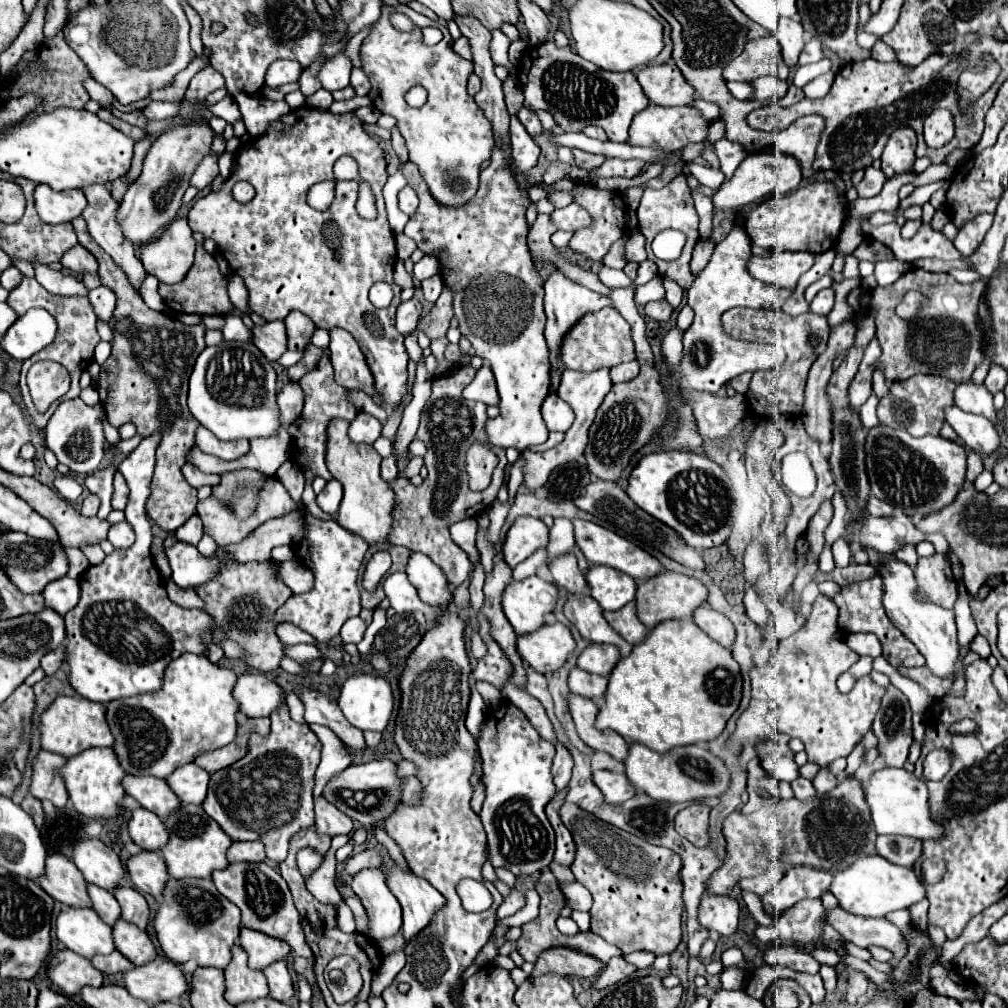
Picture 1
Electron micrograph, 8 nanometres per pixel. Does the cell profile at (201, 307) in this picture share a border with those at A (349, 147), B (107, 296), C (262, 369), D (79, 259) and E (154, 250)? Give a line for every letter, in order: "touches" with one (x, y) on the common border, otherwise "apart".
A: touches (200, 233)
B: apart
C: apart
D: apart
E: touches (190, 266)

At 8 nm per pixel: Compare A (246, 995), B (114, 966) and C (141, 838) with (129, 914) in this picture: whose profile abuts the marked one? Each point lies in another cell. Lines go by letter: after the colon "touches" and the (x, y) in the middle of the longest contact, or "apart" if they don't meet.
A: apart
B: apart
C: apart

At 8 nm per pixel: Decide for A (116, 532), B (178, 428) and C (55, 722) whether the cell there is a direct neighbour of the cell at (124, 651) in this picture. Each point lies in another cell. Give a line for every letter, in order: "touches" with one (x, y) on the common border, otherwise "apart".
A: touches (134, 535)
B: touches (152, 476)
C: touches (90, 699)

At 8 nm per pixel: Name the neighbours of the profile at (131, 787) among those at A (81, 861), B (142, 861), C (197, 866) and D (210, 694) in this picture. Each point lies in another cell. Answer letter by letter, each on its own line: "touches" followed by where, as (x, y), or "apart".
A: apart
B: apart
C: touches (173, 811)
D: touches (146, 775)

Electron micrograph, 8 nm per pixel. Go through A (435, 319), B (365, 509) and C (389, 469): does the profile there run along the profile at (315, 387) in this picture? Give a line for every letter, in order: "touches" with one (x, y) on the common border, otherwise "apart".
A: apart
B: touches (326, 440)
C: apart

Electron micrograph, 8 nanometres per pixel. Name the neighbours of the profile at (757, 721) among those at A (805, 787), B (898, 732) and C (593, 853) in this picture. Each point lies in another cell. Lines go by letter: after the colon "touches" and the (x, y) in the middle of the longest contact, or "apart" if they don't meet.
A: touches (814, 787)
B: touches (878, 708)
C: apart

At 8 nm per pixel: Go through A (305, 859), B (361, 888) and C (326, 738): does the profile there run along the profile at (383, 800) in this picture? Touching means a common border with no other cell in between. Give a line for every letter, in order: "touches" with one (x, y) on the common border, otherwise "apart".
A: apart
B: apart
C: touches (334, 776)

